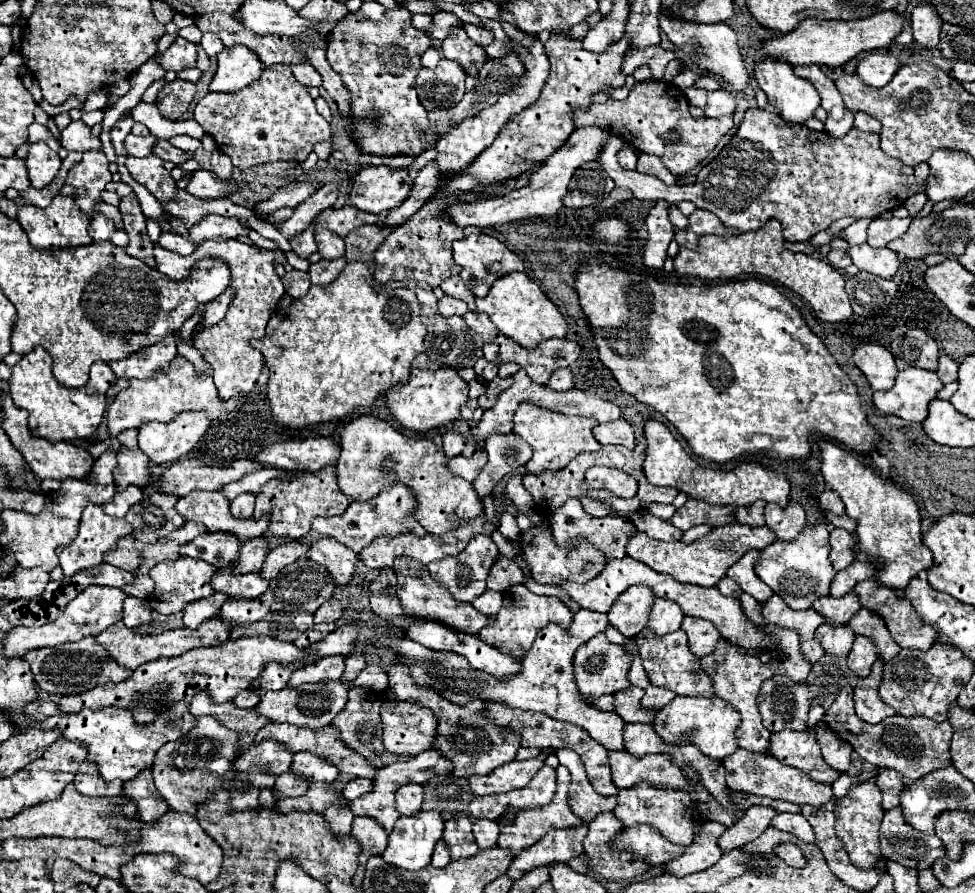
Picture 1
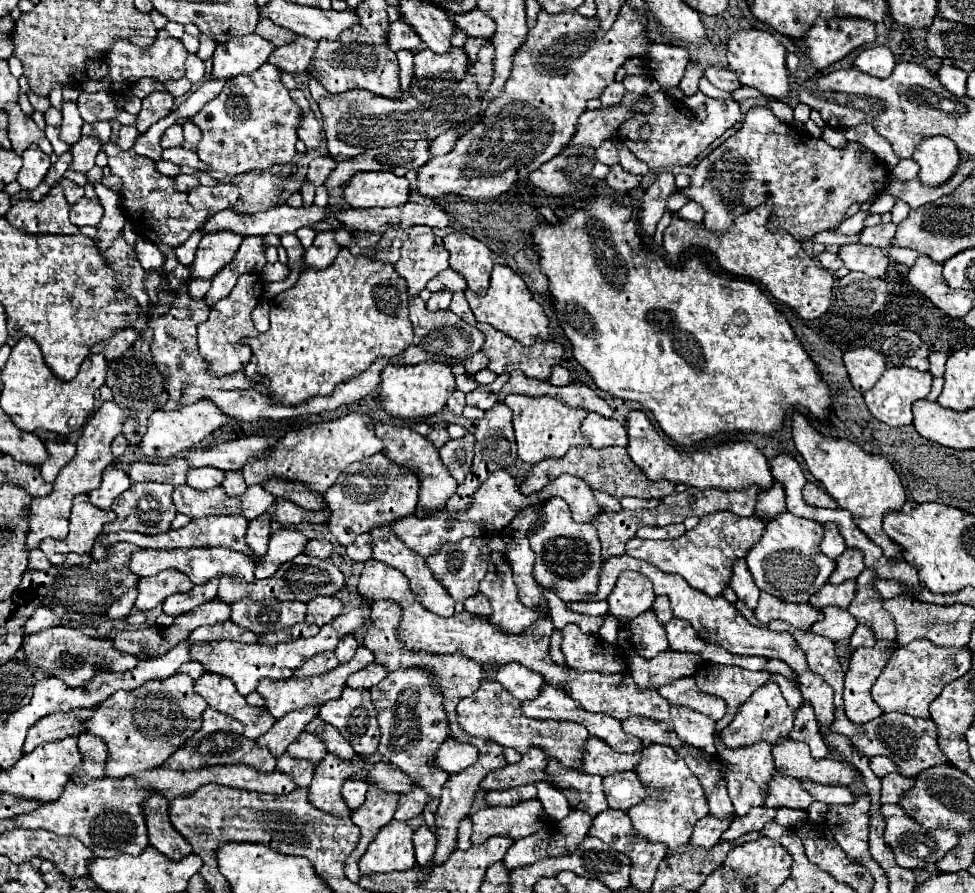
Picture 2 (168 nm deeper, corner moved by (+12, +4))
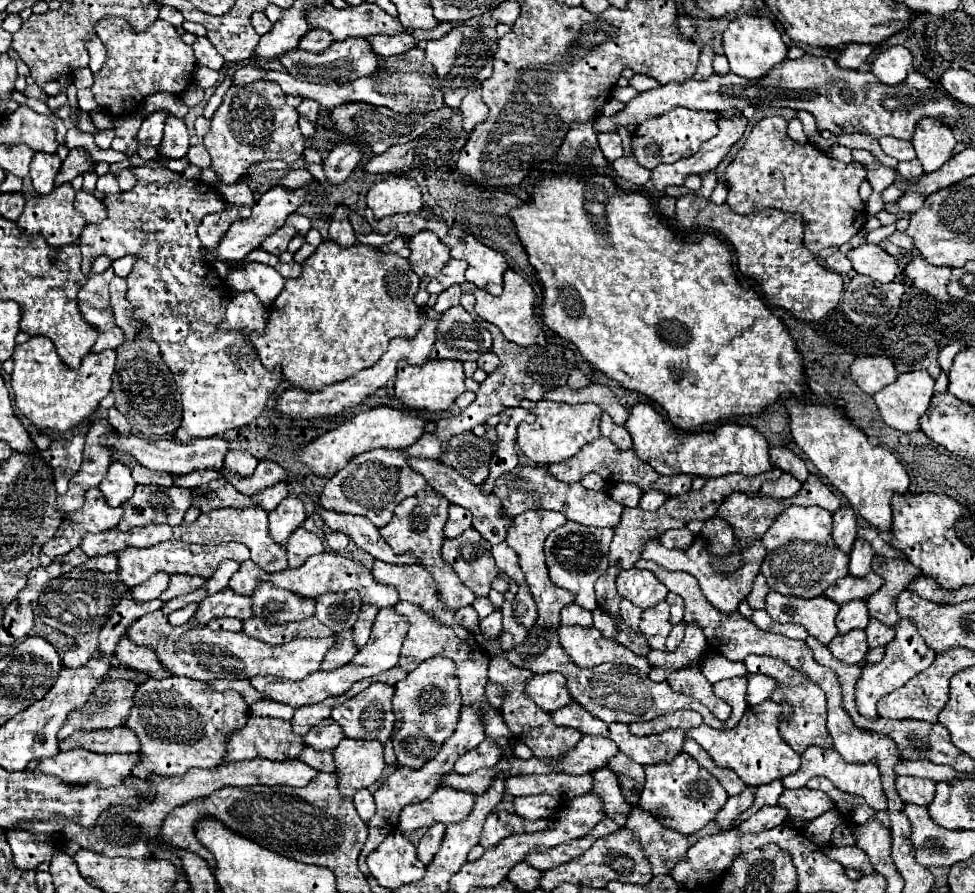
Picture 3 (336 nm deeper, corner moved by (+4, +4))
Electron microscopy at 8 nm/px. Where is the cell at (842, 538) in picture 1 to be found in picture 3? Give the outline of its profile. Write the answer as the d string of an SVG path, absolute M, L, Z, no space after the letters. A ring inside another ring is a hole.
M840 506L832 516L834 516L832 538L842 552L850 554L852 544L856 540L856 512L850 506Z

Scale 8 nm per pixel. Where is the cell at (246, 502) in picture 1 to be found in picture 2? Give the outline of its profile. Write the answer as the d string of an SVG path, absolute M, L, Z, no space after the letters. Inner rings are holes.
M226 472L222 486L228 492L228 496L242 496L246 492L246 484L244 484L244 478L240 476L240 472Z

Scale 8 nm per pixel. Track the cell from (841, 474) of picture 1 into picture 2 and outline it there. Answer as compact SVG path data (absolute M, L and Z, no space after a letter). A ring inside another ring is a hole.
M794 412L792 416L792 436L798 452L808 464L810 474L826 488L826 492L836 500L836 504L844 510L850 510L854 516L854 524L876 544L882 548L886 558L900 558L902 548L890 540L890 536L882 528L882 518L888 512L900 512L906 502L904 486L892 464L884 456L870 456L860 446L834 440L822 436L818 430L810 426L810 422L800 414Z

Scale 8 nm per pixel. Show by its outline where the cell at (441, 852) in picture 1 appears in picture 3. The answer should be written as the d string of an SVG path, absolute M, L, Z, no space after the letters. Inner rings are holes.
M434 824L432 828L428 828L428 832L422 836L420 844L418 844L418 858L424 864L430 864L432 858L436 856L442 840L444 840L444 832L446 826L444 824Z

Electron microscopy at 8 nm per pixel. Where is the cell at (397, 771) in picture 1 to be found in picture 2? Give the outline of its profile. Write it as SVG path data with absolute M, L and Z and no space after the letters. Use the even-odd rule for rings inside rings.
M448 738L436 752L436 768L454 774L474 764L476 758L478 758L478 750L472 744L464 744L454 738Z

